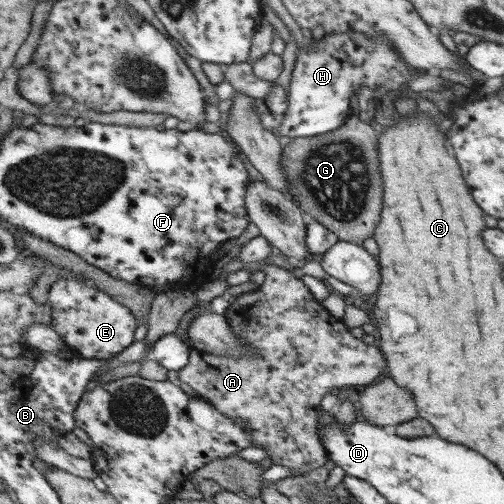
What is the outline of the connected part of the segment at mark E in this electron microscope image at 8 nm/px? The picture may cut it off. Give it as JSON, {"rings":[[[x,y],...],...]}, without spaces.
{"rings":[[[62,278],[51,287],[48,301],[54,309],[54,328],[72,349],[86,359],[111,360],[136,343],[138,318],[128,305],[112,295],[86,287],[84,282]]]}

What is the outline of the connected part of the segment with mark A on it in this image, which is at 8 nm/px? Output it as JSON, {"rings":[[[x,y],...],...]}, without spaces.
{"rings":[[[268,265],[262,269],[269,274],[267,281],[258,290],[241,296],[226,315],[230,326],[247,340],[247,352],[253,354],[232,358],[194,348],[188,366],[179,371],[179,379],[196,390],[197,396],[208,399],[230,418],[245,422],[255,432],[253,446],[267,448],[274,467],[293,468],[295,474],[302,476],[324,466],[328,458],[319,436],[319,426],[312,416],[308,416],[310,410],[323,404],[332,388],[347,386],[354,390],[376,383],[388,374],[387,360],[378,346],[354,338],[346,323],[338,322],[329,309],[322,308],[322,304],[310,294],[308,286],[302,284],[302,277],[296,278],[293,271],[282,266]]]}

